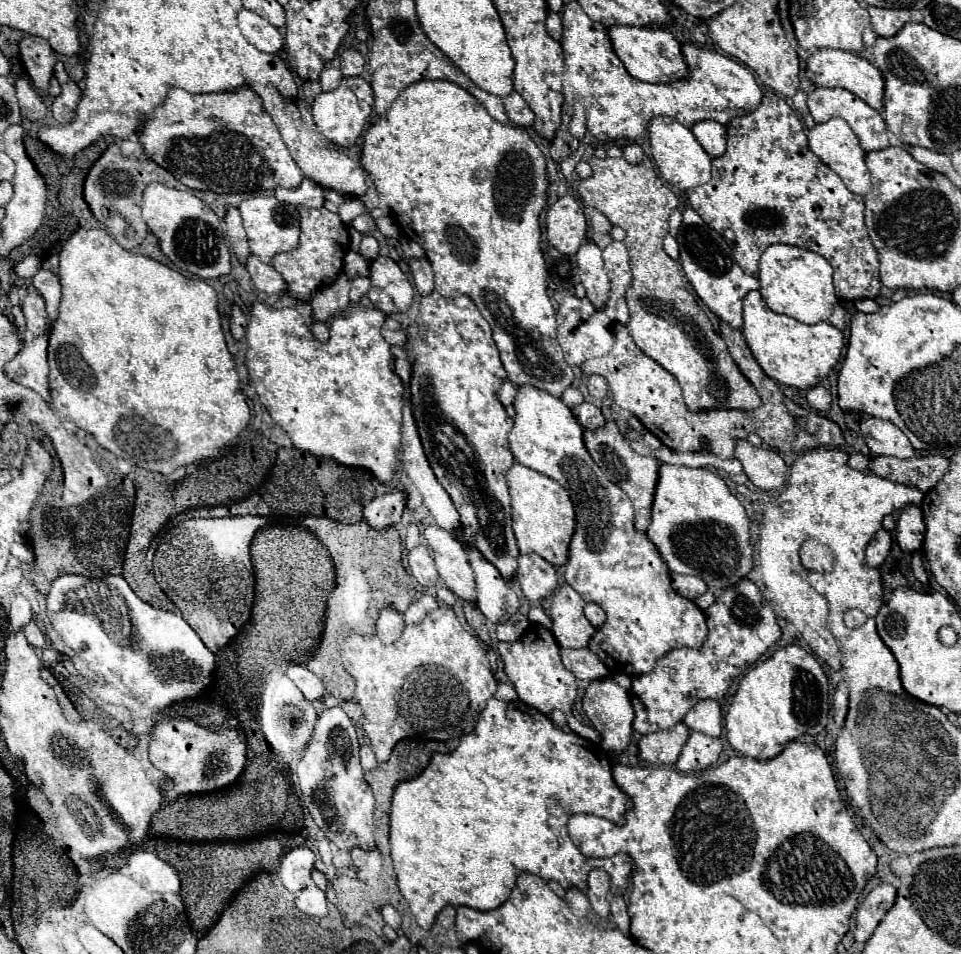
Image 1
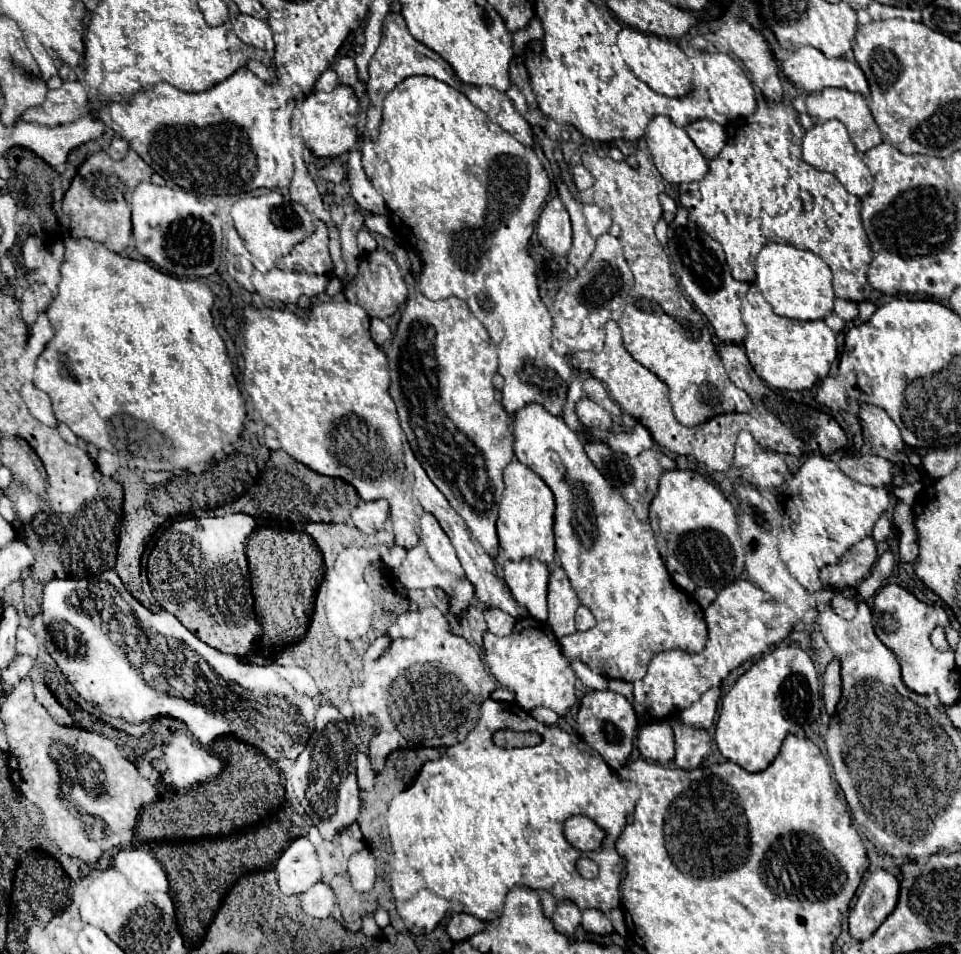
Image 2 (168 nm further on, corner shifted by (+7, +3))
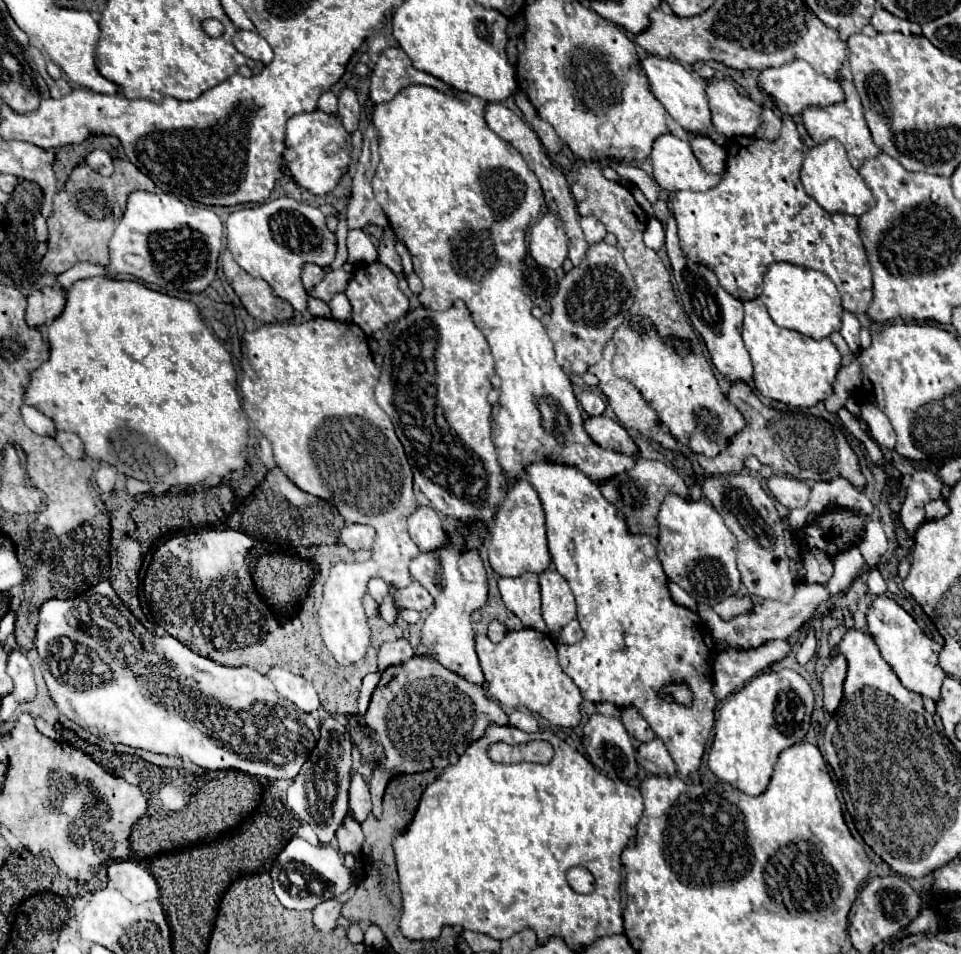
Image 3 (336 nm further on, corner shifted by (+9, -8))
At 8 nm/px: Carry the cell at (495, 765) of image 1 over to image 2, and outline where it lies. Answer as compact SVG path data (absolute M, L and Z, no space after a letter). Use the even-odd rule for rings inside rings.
M486 699L482 703L482 717L468 737L446 749L438 761L424 763L414 785L398 793L390 803L388 831L394 853L392 893L400 919L412 935L432 933L444 913L464 911L480 921L494 921L502 913L506 893L518 885L534 891L546 889L556 903L570 901L580 911L598 909L608 915L620 907L620 875L624 867L614 843L628 823L628 813L634 813L638 797L638 787L610 769L600 753L590 749L578 735L570 735L556 725L538 723L516 703ZM498 729L536 731L542 735L542 743L526 749L500 749L492 743L492 733ZM574 815L592 819L606 833L602 847L586 853L594 855L600 867L598 877L590 881L582 879L576 871L576 861L584 853L574 849L564 837L564 821Z

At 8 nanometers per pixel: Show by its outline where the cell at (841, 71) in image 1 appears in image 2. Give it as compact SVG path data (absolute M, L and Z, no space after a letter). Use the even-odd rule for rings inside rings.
M798 47L796 51L792 51L788 59L782 63L782 73L800 93L814 93L826 87L838 87L838 89L846 87L848 91L862 93L864 97L868 95L868 81L856 63L850 63L846 59L828 59L814 47Z

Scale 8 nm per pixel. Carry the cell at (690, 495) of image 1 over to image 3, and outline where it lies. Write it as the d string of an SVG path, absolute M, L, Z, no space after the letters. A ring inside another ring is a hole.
M668 494L658 512L658 558L668 580L684 588L698 604L714 606L740 588L736 568L736 536L724 526L722 516L708 500L686 500L678 494Z

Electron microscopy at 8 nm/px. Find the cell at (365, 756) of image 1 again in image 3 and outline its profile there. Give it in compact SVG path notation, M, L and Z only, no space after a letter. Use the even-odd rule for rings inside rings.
M358 772L352 774L352 784L350 784L350 810L352 810L352 816L358 822L362 822L370 814L370 810L372 810L368 784L364 782L364 778Z

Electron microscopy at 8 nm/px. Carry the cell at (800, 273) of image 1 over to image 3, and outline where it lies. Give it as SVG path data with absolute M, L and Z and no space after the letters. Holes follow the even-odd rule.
M774 262L764 274L760 300L768 308L770 318L782 328L796 330L816 340L826 338L834 330L840 330L840 294L834 282L824 272L802 268L790 262Z

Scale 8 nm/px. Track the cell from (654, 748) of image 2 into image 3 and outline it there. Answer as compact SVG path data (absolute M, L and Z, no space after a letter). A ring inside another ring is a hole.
M654 738L650 742L640 744L638 748L638 764L656 776L674 776L676 766L670 758L664 742L660 738Z

